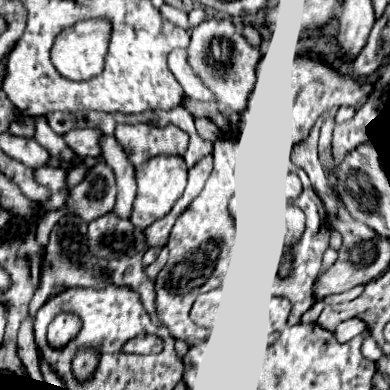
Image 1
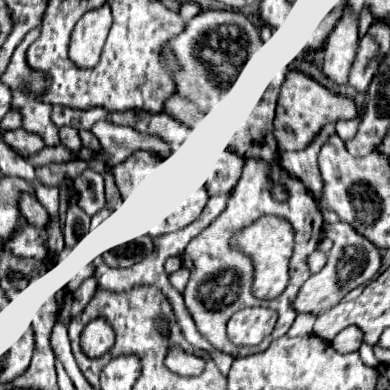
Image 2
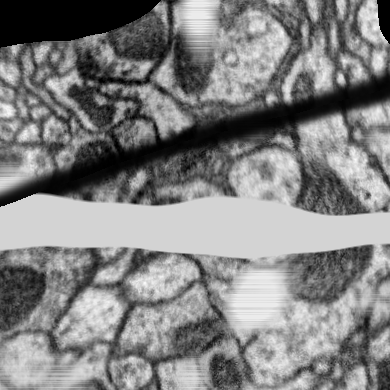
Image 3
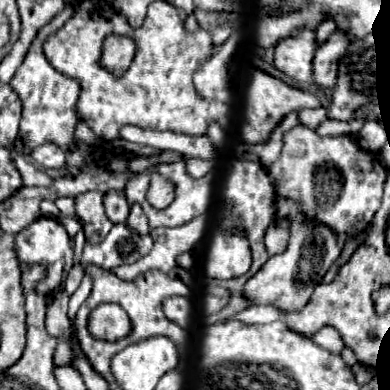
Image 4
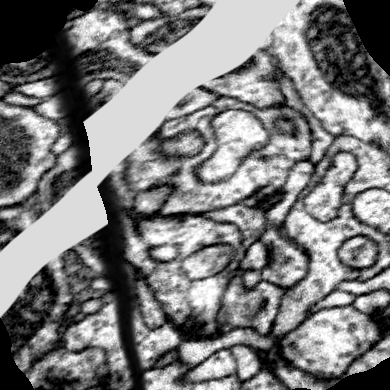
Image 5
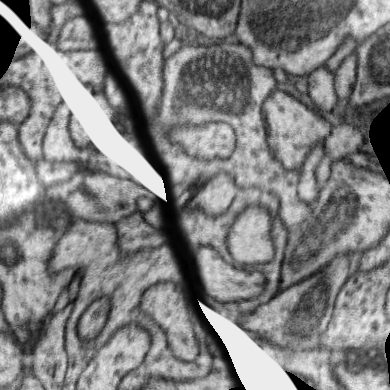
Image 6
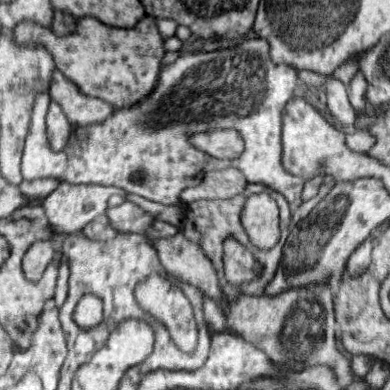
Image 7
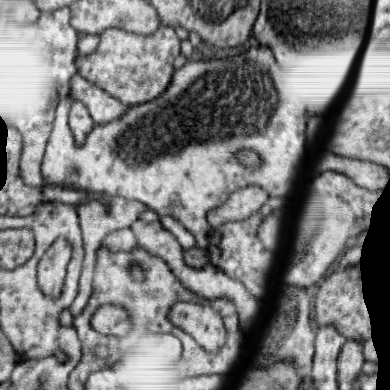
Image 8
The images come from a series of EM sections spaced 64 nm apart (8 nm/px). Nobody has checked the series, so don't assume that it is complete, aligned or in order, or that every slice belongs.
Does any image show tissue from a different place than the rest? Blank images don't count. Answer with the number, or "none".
3

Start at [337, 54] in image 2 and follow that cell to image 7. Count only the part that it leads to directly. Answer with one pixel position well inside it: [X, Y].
[337, 93]

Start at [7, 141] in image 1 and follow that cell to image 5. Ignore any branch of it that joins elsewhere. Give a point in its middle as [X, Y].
[221, 363]

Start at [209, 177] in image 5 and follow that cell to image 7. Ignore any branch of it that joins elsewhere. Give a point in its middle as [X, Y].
[238, 264]

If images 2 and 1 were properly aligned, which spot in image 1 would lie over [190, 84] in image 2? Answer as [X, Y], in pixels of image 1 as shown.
[192, 90]

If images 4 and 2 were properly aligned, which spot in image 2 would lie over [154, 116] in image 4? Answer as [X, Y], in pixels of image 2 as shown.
[117, 94]

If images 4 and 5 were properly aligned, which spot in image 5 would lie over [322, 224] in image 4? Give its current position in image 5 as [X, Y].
[116, 49]

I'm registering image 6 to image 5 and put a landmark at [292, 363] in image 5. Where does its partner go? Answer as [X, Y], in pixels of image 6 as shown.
[25, 223]

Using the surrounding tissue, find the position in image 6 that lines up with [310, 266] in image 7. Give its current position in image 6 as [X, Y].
[319, 267]

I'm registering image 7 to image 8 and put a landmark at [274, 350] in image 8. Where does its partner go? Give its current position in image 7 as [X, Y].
[304, 370]

